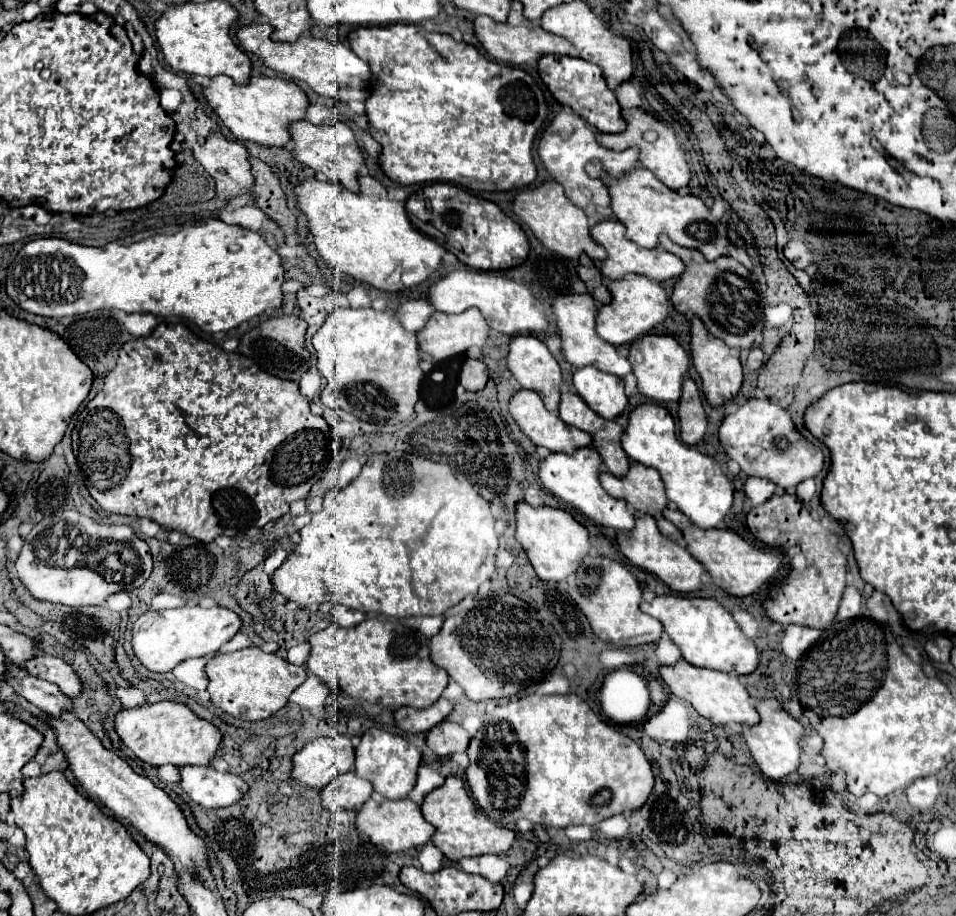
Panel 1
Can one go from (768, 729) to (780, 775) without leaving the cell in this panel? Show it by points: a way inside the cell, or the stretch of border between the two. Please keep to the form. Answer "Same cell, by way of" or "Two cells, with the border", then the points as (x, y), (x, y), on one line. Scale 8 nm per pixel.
Same cell, by way of (778, 752)

